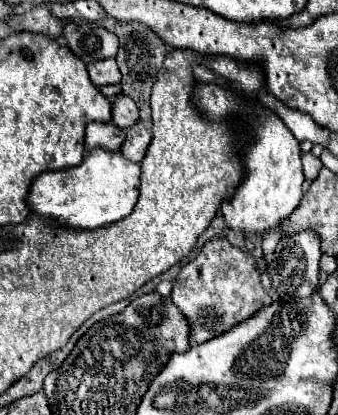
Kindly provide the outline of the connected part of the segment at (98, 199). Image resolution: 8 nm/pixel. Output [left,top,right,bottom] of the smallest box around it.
[27,149,141,229]

